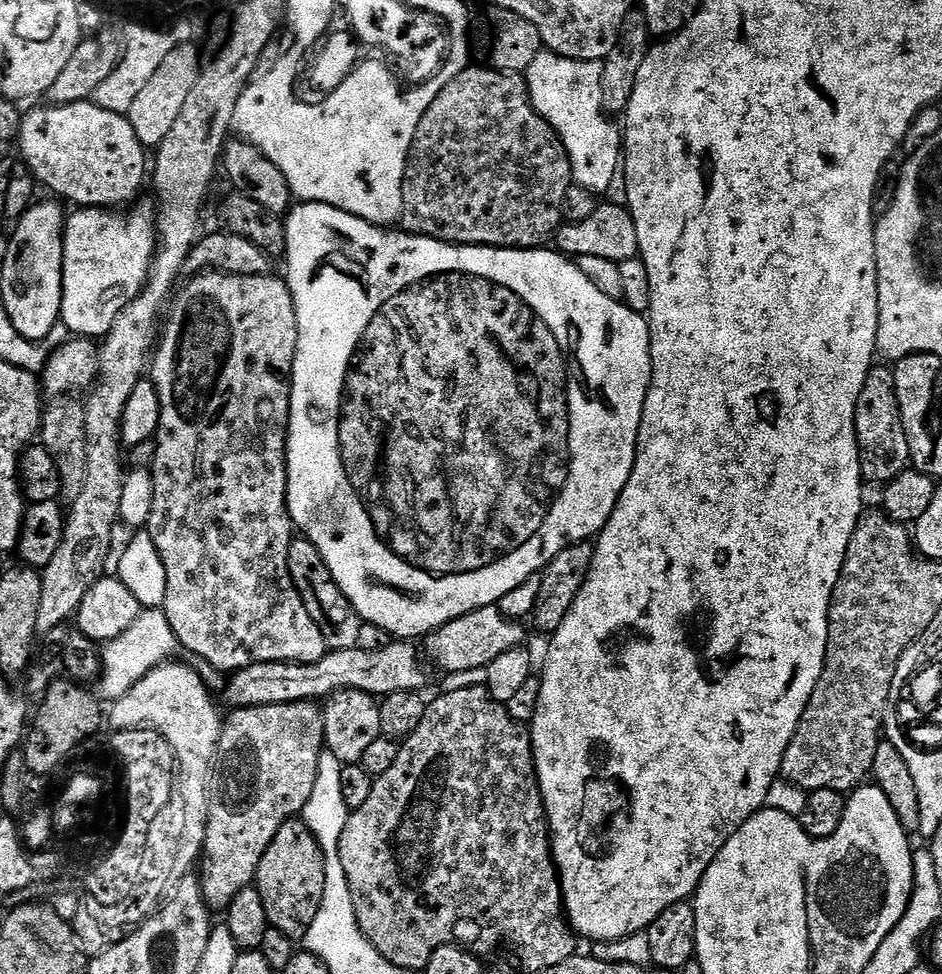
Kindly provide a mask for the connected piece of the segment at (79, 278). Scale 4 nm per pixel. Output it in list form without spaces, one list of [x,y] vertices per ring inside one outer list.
[[[81,207],[76,210],[76,213],[67,217],[64,226],[64,285],[62,286],[62,306],[60,307],[60,318],[63,327],[68,327],[72,334],[75,334],[80,338],[104,338],[111,326],[114,325],[115,320],[112,316],[118,318],[118,314],[123,310],[120,304],[126,307],[144,288],[144,284],[147,283],[149,278],[149,272],[152,268],[153,256],[157,250],[157,225],[154,223],[153,217],[150,215],[143,216],[142,213],[136,212],[133,216],[119,216],[119,211],[105,210],[103,208],[85,208]]]

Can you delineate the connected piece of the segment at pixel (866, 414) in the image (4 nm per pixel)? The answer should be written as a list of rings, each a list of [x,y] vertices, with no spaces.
[[[874,366],[862,394],[858,394],[856,441],[860,447],[860,474],[869,485],[886,486],[909,467],[908,439],[896,397],[896,374],[891,367]]]

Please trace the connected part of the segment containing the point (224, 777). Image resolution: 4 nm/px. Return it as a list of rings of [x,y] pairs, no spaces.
[[[311,700],[238,708],[227,714],[229,716],[223,721],[218,745],[218,776],[220,772],[220,780],[224,783],[220,788],[220,800],[224,804],[213,803],[209,810],[202,853],[204,869],[198,872],[204,903],[212,910],[227,910],[234,897],[255,881],[256,868],[262,862],[262,854],[266,854],[281,824],[303,813],[314,790],[320,753],[325,747],[324,714],[321,705]]]

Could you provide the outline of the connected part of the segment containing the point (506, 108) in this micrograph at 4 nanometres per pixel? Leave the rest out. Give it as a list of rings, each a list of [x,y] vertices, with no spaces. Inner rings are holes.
[[[469,66],[463,72],[459,72],[444,87],[442,94],[438,94],[438,98],[434,98],[434,102],[430,102],[426,114],[422,114],[422,122],[418,122],[416,140],[412,144],[412,149],[408,155],[408,165],[404,171],[402,224],[409,233],[425,236],[424,228],[428,228],[428,208],[424,208],[424,200],[428,200],[428,196],[424,196],[424,192],[428,192],[428,188],[424,188],[424,184],[428,184],[428,180],[436,180],[436,176],[456,176],[456,184],[468,184],[468,188],[456,188],[456,192],[468,192],[468,196],[456,196],[456,200],[468,200],[468,204],[464,204],[464,212],[468,212],[468,208],[472,208],[472,216],[464,216],[464,220],[468,220],[468,224],[464,224],[464,232],[436,232],[433,240],[444,240],[447,244],[474,244],[486,248],[536,248],[536,240],[542,240],[546,244],[548,241],[544,239],[544,236],[552,240],[548,232],[551,232],[555,237],[556,231],[552,228],[552,224],[559,228],[562,223],[561,215],[566,211],[566,204],[560,201],[560,196],[566,200],[569,199],[570,194],[564,191],[564,184],[570,188],[573,187],[572,163],[568,157],[568,152],[564,149],[564,143],[560,141],[560,135],[537,114],[536,108],[528,96],[527,79],[518,72],[498,72],[491,66],[483,67]]]

